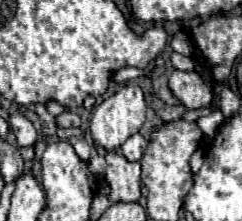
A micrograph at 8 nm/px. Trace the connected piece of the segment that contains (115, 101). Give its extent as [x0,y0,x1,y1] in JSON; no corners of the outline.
[91,86,147,150]

